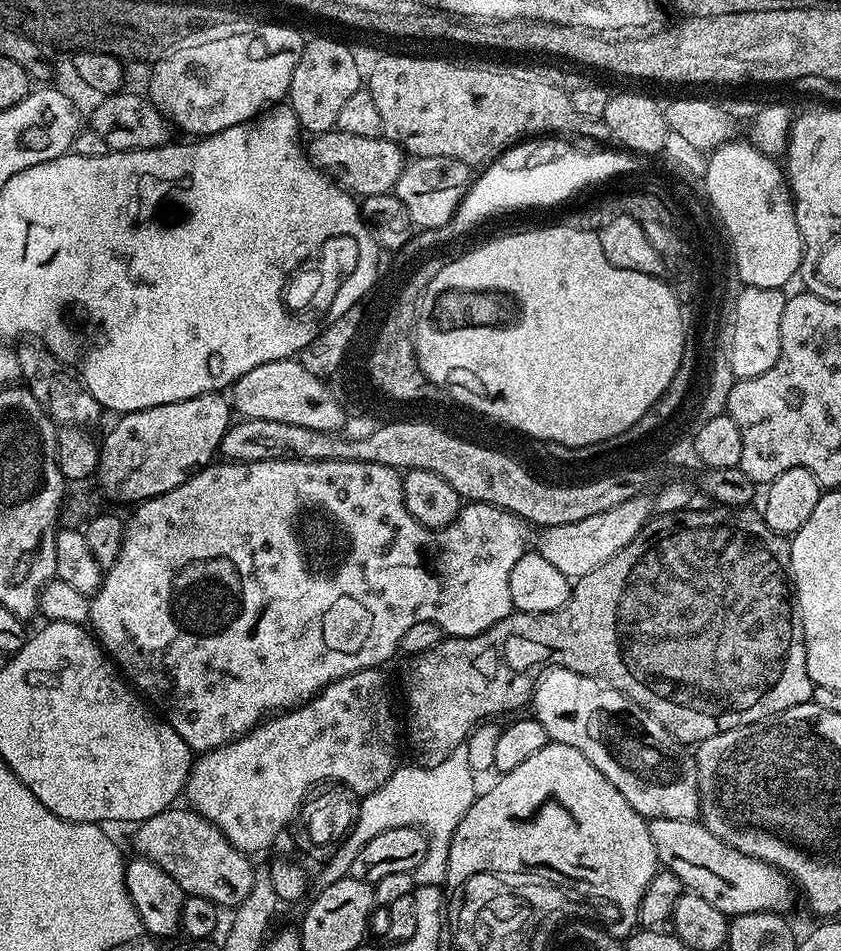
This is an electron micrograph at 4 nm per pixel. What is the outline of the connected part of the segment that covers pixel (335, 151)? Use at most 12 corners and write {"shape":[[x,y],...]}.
{"shape":[[313,135],[311,159],[360,198],[393,191],[404,149],[383,135]]}

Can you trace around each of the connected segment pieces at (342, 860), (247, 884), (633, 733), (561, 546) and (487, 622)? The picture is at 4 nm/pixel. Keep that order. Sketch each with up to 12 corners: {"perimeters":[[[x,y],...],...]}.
{"perimeters":[[[463,746],[438,766],[397,767],[362,797],[320,872],[349,875],[386,830],[421,829],[415,883],[447,885],[450,842],[476,800]],[[167,808],[133,846],[185,894],[236,908],[251,859],[205,816]],[[551,667],[530,708],[648,820],[696,820],[696,761],[642,706]],[[622,505],[540,528],[534,548],[569,578],[598,570],[644,528]],[[223,463],[88,605],[193,753],[415,623],[512,615],[525,521],[401,473]]]}

